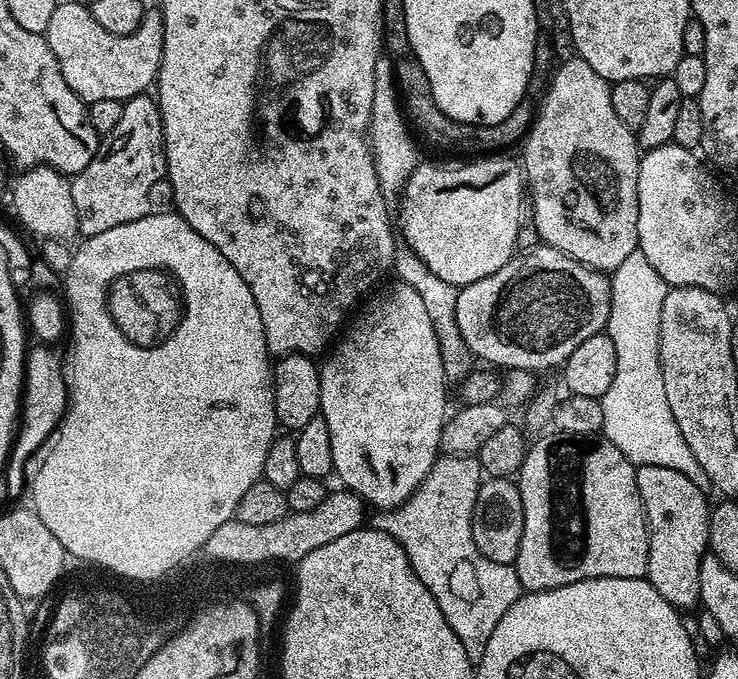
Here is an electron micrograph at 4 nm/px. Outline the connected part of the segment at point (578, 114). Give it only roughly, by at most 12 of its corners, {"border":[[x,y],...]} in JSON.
{"border":[[584,60],[522,141],[547,247],[611,274],[638,251],[637,133]]}

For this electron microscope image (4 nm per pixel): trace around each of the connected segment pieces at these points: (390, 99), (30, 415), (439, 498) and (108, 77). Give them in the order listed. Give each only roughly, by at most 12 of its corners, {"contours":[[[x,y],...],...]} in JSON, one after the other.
{"contours":[[[378,58],[370,129],[380,189],[403,193],[418,163],[393,61]],[[27,351],[18,427],[4,468],[9,499],[68,408],[63,353]],[[441,454],[374,527],[480,661],[522,594],[474,546],[476,456]],[[57,3],[46,33],[66,86],[93,104],[160,74],[157,7],[124,36]]]}

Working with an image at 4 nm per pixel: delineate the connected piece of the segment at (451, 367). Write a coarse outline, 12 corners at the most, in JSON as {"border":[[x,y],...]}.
{"border":[[397,251],[399,283],[418,290],[442,354],[444,379],[459,386],[474,370],[456,321],[457,285],[422,258]]}

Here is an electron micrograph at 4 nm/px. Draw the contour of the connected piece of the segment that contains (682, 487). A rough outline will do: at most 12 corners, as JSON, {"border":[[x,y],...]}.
{"border":[[639,466],[647,580],[677,610],[700,604],[705,489]]}

